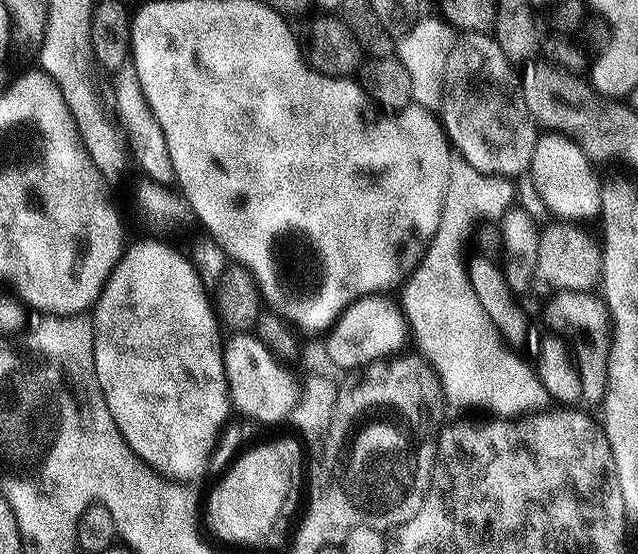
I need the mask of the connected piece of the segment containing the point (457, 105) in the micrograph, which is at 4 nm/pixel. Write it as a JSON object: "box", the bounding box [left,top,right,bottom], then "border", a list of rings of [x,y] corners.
{"box":[439,32,539,178],"border":[[[461,32],[454,39],[447,70],[443,70],[439,119],[456,155],[475,166],[475,170],[506,178],[518,178],[529,172],[539,129],[527,110],[518,69],[499,50],[496,36]]]}

